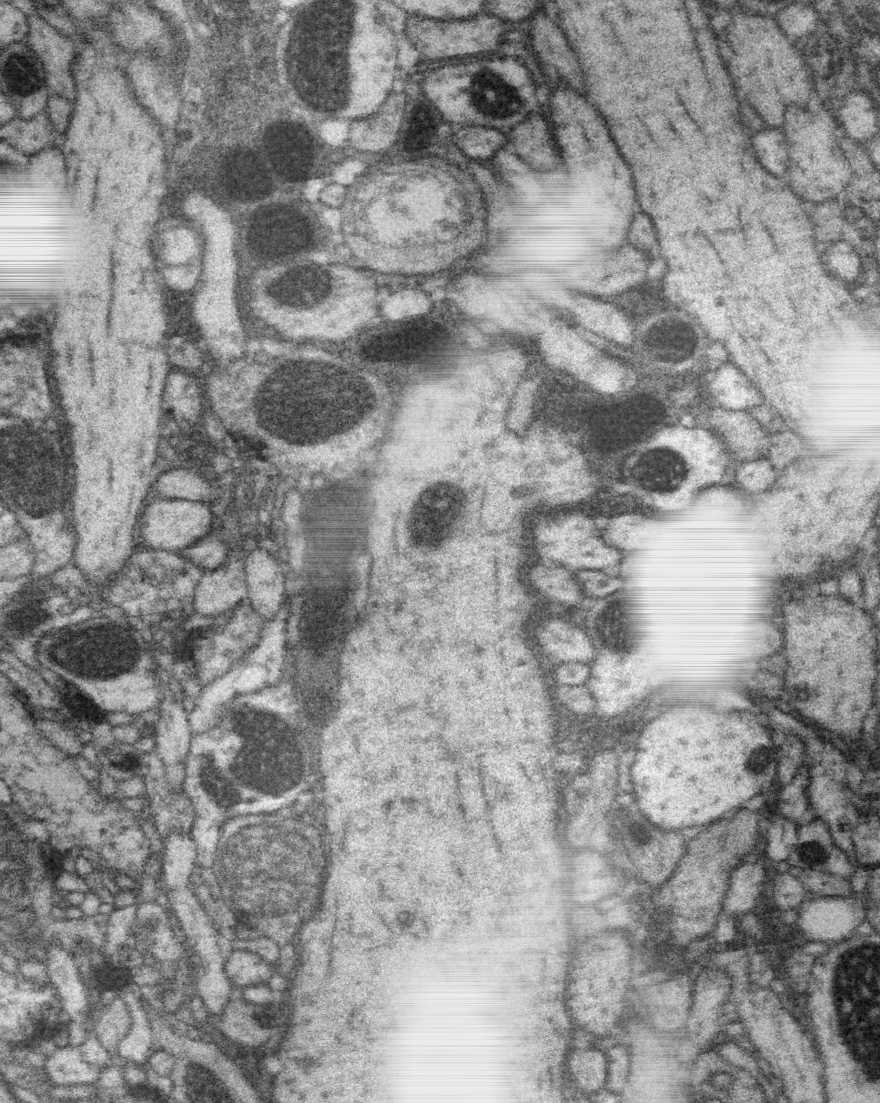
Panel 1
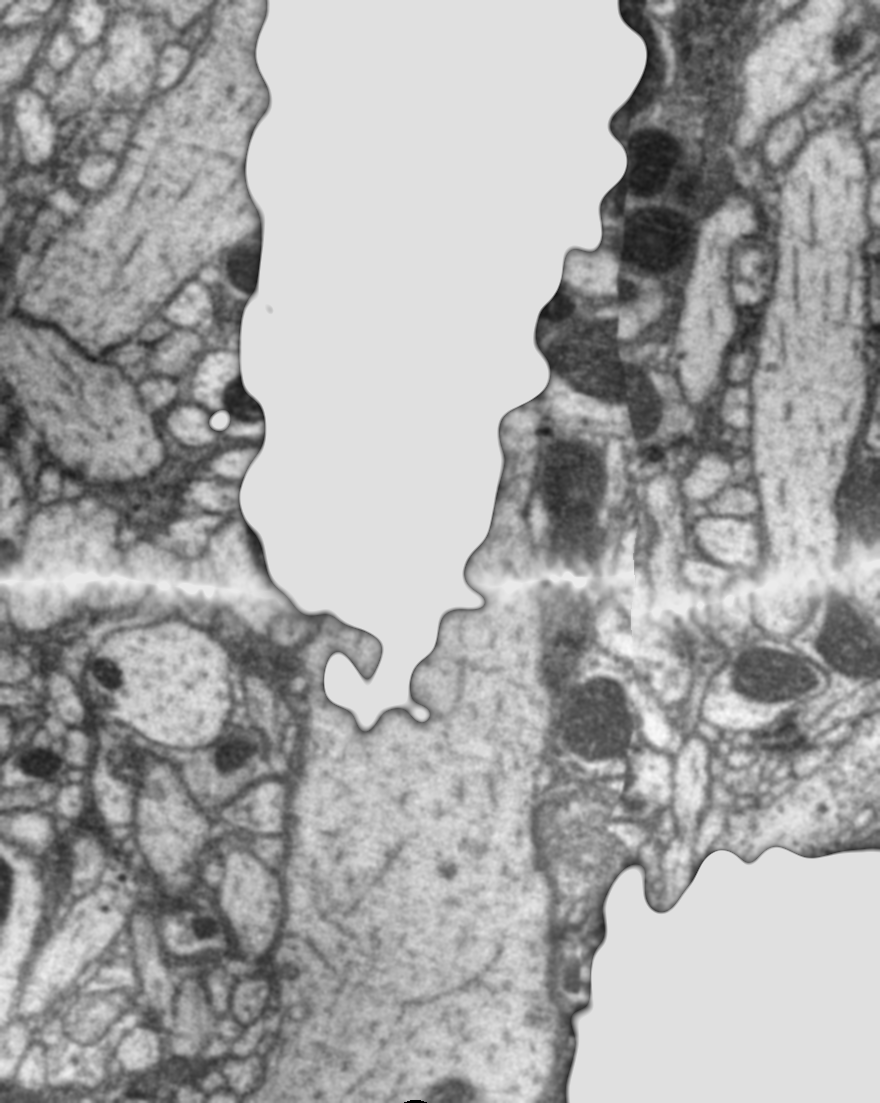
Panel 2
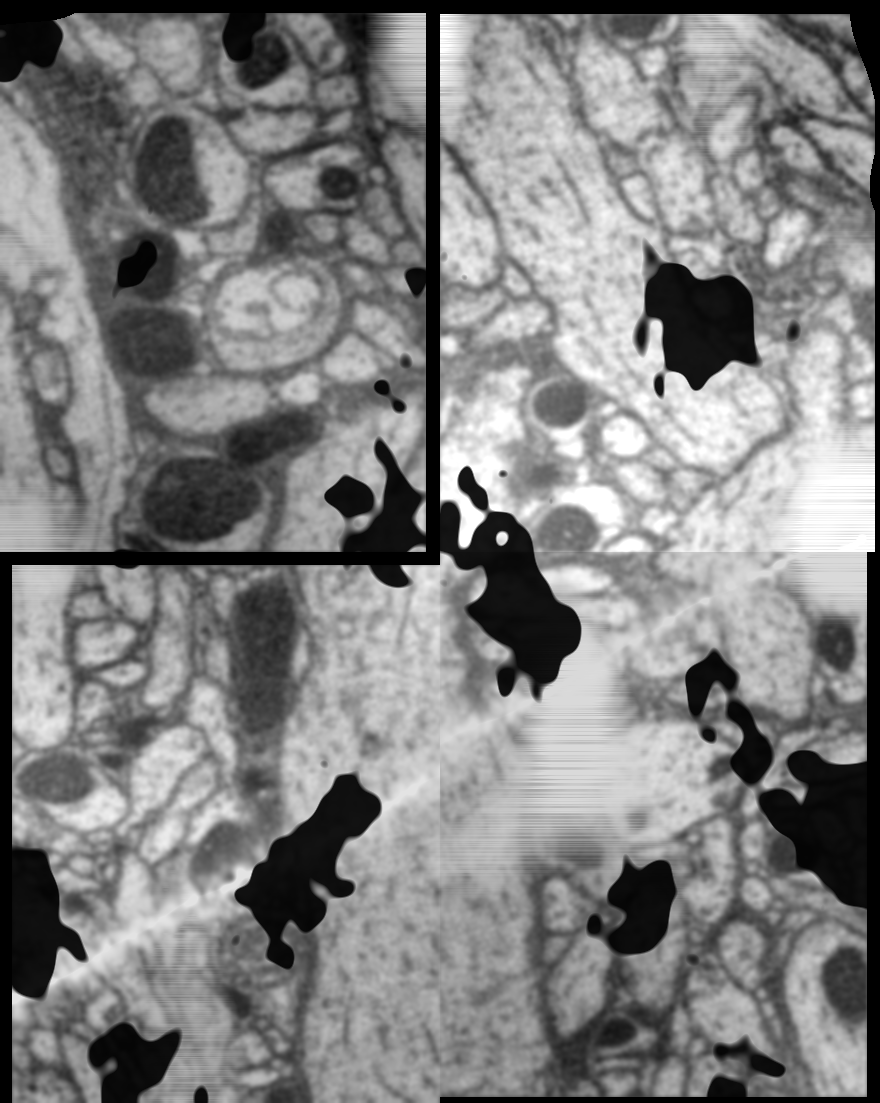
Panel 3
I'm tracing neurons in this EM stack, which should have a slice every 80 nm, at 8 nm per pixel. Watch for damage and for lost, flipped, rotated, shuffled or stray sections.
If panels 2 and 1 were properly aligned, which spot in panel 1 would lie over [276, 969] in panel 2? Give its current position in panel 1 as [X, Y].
[568, 1033]

